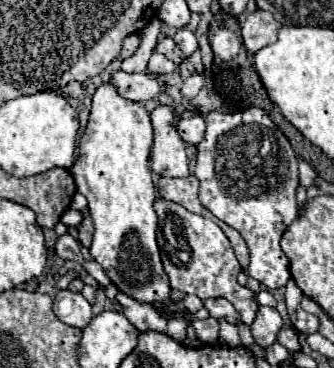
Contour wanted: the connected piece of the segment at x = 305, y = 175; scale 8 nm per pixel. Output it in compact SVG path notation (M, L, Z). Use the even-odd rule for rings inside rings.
M300 160L300 184L302 184L304 188L308 188L308 186L314 182L314 178L316 178L314 168L312 168L308 162Z

